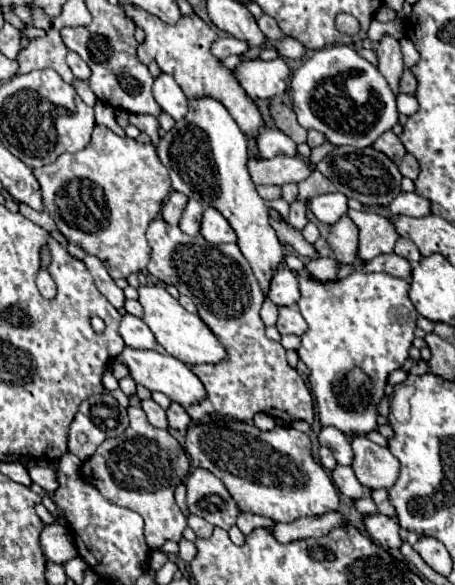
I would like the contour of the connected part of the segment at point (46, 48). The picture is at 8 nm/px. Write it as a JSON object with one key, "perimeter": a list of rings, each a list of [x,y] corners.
{"perimeter":[[[58,30],[48,32],[44,38],[32,40],[26,48],[20,50],[16,62],[20,62],[18,74],[28,74],[32,70],[52,68],[60,74],[60,78],[68,84],[74,84],[74,74],[66,64],[66,46],[58,34]]]}

